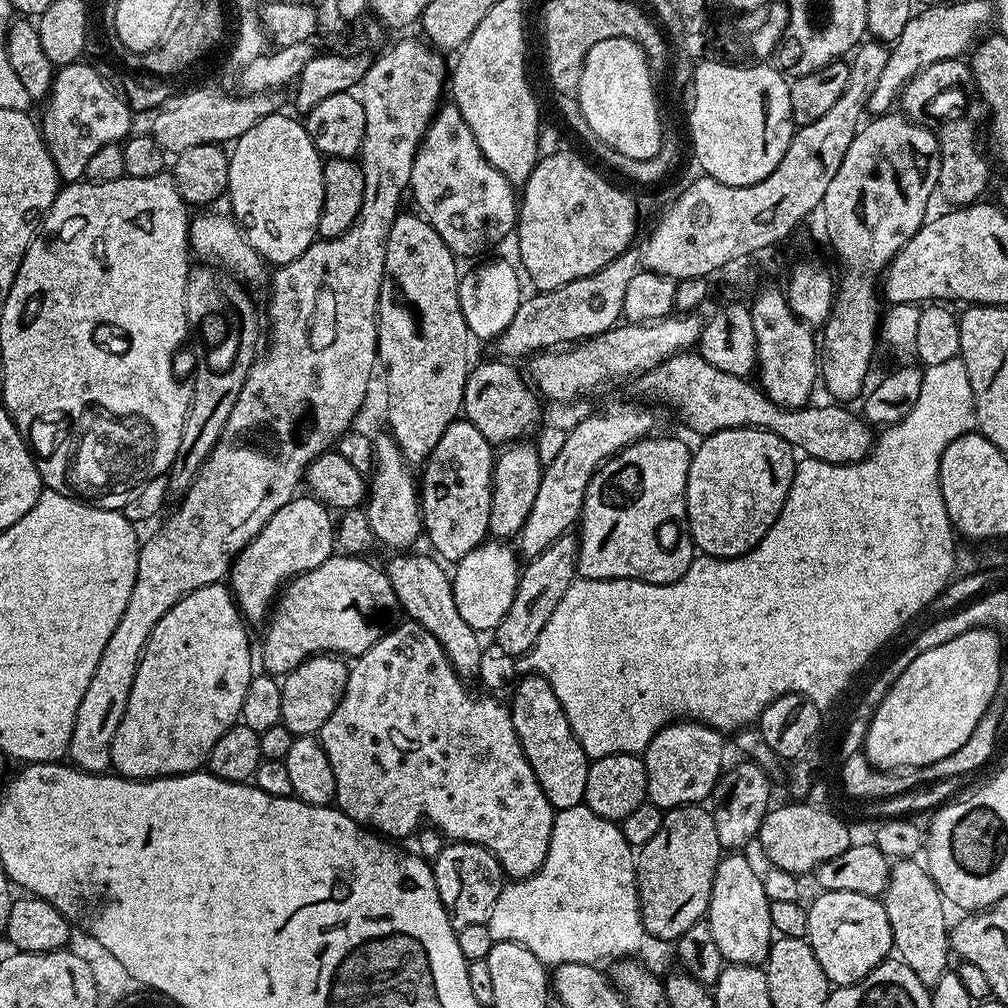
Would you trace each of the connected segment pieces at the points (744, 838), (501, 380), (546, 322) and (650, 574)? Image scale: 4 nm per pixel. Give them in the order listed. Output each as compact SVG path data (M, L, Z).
M744 758L740 761L741 764L736 764L733 768L731 765L721 775L710 797L714 830L718 830L718 842L724 850L744 850L751 840L753 843L759 837L764 815L770 811L770 805L773 803L769 773L750 759Z
M503 359L488 360L471 369L464 391L463 415L493 446L504 446L517 438L528 438L541 427L540 404L542 400L526 379L525 373L515 368L515 363Z
M629 250L586 278L574 278L574 282L566 282L566 286L558 286L558 290L533 291L532 296L525 295L509 328L494 340L494 345L501 352L497 353L504 358L531 358L541 350L589 340L592 336L616 327L624 315L622 302L626 298L628 285L634 279L634 274L641 270L639 251Z
M668 436L639 440L601 464L590 478L582 514L578 521L579 575L586 580L641 580L647 584L673 584L694 559L692 535L688 529L688 471L692 452L680 440Z

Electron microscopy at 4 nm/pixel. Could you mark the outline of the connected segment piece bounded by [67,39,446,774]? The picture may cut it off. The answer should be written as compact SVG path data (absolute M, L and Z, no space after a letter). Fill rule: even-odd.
M400 40L393 48L388 48L379 57L373 59L372 64L366 70L364 79L358 85L358 95L364 113L366 114L366 130L362 138L362 146L358 153L358 163L362 174L366 178L366 190L362 198L362 210L358 218L350 225L347 230L340 236L335 236L329 240L315 240L305 252L294 262L281 264L275 269L272 276L272 293L268 296L268 320L272 323L272 333L267 333L266 344L268 340L268 349L261 351L257 355L256 361L253 362L252 368L248 372L246 382L242 382L242 390L238 393L238 402L234 402L234 410L230 410L230 418L226 418L226 426L206 462L198 470L194 482L179 497L176 513L153 534L149 540L145 539L140 545L140 557L138 558L138 574L134 582L134 590L130 594L130 602L126 602L126 610L122 610L122 618L118 618L118 626L114 626L114 634L110 634L110 642L106 642L106 650L102 650L102 658L98 658L98 666L94 670L94 678L90 678L90 686L86 686L86 694L82 694L82 703L78 706L78 714L74 718L74 730L70 734L70 746L68 747L67 759L75 767L82 769L84 772L95 772L104 774L112 768L112 743L114 734L126 714L126 702L130 702L130 690L134 686L134 678L138 674L140 659L144 653L144 648L148 644L150 634L154 626L163 616L169 612L173 606L186 594L198 590L202 586L221 583L232 571L232 561L236 559L239 552L251 542L251 540L260 533L262 526L286 506L286 502L296 499L302 488L302 481L305 479L305 472L320 455L329 451L335 445L336 441L353 427L352 419L360 412L360 407L364 404L364 399L368 396L368 383L372 380L372 371L378 368L378 349L376 347L376 307L380 301L380 287L384 277L384 259L386 258L386 238L390 238L390 226L394 226L394 218L401 211L400 199L409 191L411 182L411 170L414 166L415 154L418 151L424 135L427 134L431 126L437 109L441 107L442 99L440 95L446 92L446 68L444 72L445 57L437 49L429 46L427 43L416 40Z

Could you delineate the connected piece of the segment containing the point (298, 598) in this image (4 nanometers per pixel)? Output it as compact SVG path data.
M334 554L329 560L322 562L322 566L314 566L314 570L292 577L275 597L274 607L267 621L268 633L264 636L264 664L268 667L265 669L272 674L287 674L311 656L361 656L390 631L399 612L400 603L394 594L394 586L390 586L390 578L379 563L371 564L368 558L359 556Z

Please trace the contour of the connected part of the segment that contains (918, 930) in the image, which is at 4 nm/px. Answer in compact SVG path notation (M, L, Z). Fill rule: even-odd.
M916 858L895 861L888 870L888 887L882 893L882 903L890 922L895 955L914 970L918 982L936 984L950 968L950 928L947 923L944 925L946 901L927 867Z

